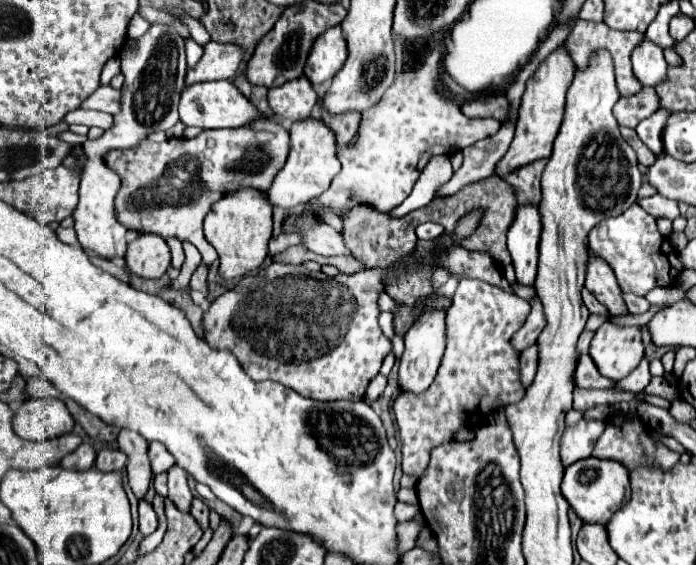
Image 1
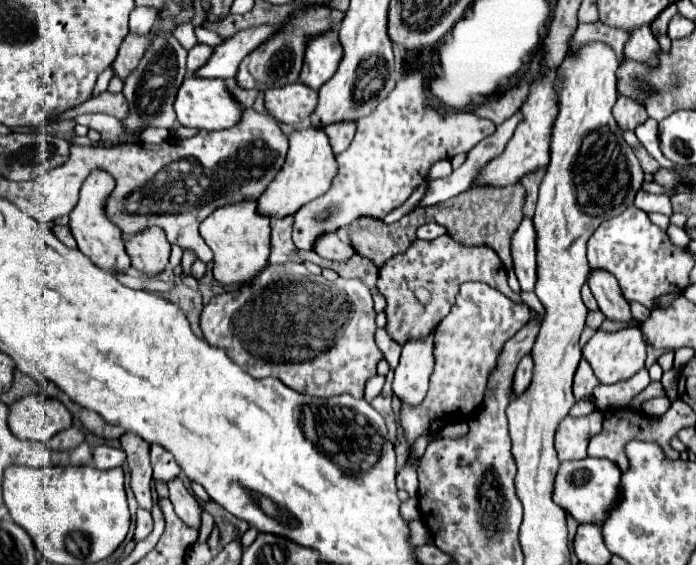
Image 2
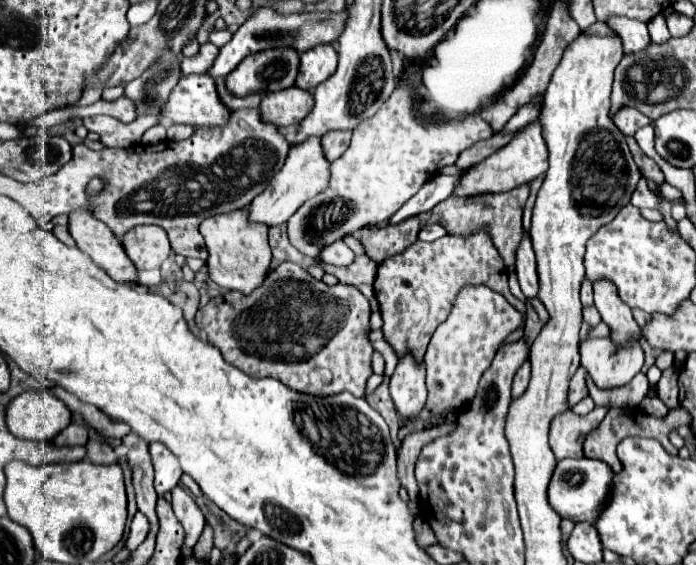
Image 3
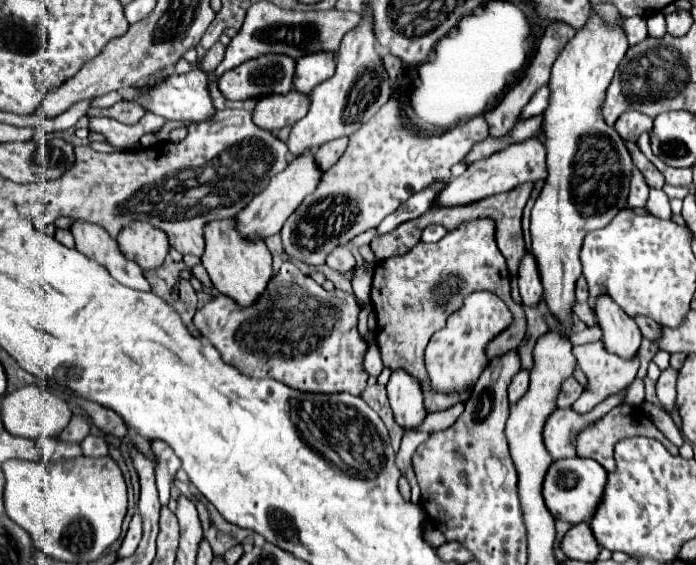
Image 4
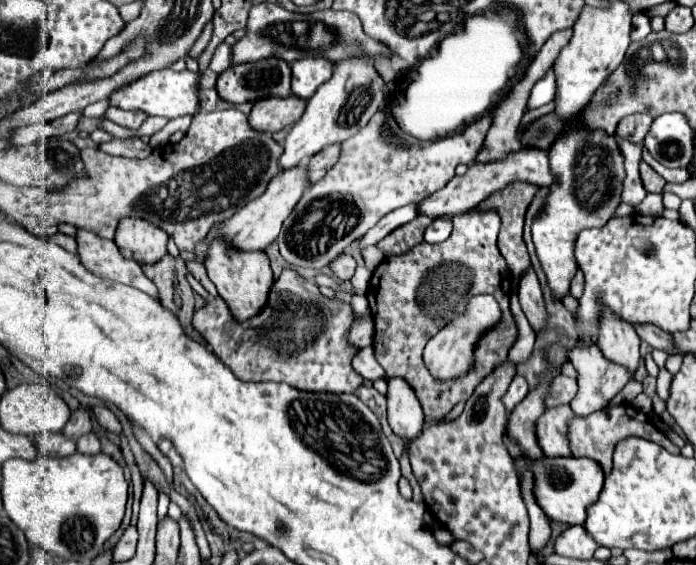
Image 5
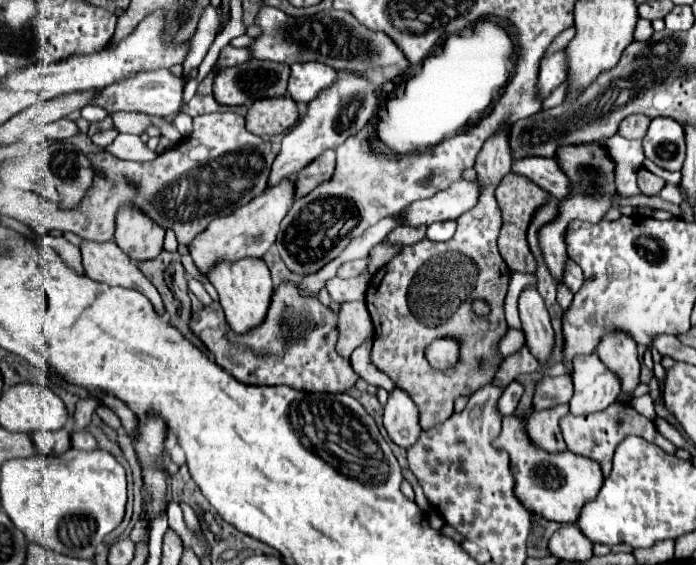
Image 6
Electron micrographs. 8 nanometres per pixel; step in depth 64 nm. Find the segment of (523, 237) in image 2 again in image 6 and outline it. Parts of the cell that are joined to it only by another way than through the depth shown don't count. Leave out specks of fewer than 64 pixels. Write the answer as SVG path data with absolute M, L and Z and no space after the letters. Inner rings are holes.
M534 284L526 286L524 292L520 294L518 310L520 310L526 344L530 346L532 354L538 360L546 360L554 344L554 330L550 324L548 310L544 306L544 300Z

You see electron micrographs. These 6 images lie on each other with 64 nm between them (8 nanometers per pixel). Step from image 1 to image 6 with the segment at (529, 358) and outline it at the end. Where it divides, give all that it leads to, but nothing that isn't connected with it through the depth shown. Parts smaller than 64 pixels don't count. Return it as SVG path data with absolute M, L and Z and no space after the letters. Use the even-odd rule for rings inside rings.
M512 380L512 382L504 388L502 398L498 400L498 410L500 410L504 416L514 414L516 406L518 406L518 402L520 402L520 398L522 398L522 394L524 394L524 386L522 386L518 380Z

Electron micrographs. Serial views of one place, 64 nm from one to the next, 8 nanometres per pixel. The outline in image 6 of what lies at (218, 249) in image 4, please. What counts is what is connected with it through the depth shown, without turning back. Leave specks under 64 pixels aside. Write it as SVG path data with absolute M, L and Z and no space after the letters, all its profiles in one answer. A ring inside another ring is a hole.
M262 258L260 260L238 260L236 264L224 264L220 260L220 264L216 264L212 272L208 272L208 280L218 290L226 320L234 332L248 332L250 328L254 328L256 324L264 320L274 286L272 286L270 270Z

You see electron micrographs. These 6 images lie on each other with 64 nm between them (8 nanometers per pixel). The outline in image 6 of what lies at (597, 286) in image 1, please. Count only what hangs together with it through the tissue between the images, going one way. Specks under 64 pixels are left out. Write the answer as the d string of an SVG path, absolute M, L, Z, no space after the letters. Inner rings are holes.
M612 332L612 336L604 336L596 352L600 360L620 376L622 390L632 392L640 374L638 350L632 336L628 336L628 332Z

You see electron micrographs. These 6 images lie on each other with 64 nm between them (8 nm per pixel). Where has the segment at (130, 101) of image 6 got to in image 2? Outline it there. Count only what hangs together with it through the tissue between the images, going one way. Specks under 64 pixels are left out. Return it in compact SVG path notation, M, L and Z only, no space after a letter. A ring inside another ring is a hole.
M186 76L186 80L182 82L178 90L174 110L182 126L196 128L196 130L224 130L224 128L232 128L232 124L240 120L240 112L244 112L244 106L230 94L224 80L206 80L206 78Z

